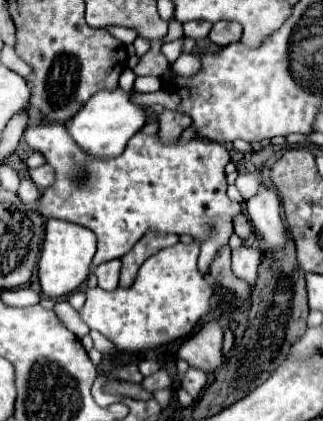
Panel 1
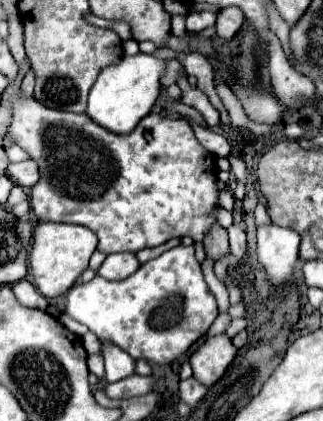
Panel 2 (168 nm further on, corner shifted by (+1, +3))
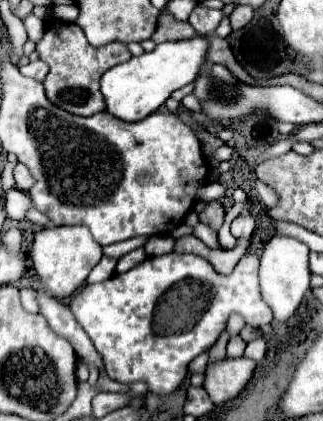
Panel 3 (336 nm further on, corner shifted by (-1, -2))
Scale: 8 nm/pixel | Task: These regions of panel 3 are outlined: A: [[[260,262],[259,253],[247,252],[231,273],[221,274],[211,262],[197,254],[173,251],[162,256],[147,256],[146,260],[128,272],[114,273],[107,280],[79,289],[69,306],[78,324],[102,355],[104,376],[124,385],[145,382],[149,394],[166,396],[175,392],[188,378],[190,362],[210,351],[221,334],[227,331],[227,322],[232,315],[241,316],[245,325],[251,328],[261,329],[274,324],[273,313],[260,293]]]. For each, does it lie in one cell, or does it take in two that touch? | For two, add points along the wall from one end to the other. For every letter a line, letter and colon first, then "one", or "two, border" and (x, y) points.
A: one

